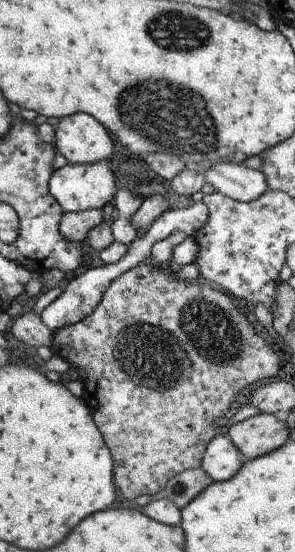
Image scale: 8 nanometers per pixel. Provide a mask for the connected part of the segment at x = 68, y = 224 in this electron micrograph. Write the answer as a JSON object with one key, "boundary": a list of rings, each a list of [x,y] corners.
{"boundary":[[[88,210],[78,213],[67,213],[62,214],[58,229],[68,241],[74,243],[86,242],[86,234],[96,224],[103,222],[103,210]]]}

